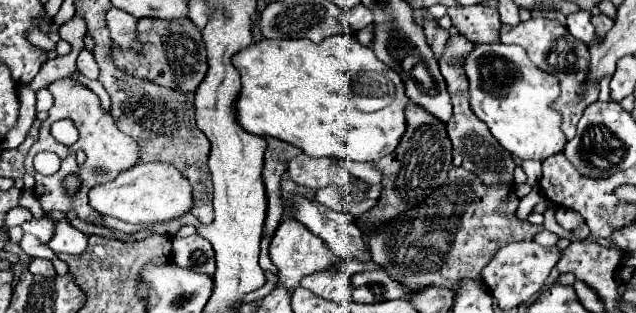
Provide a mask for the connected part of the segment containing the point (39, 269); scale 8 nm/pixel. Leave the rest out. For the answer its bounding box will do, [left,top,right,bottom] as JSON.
[29,257,55,277]

